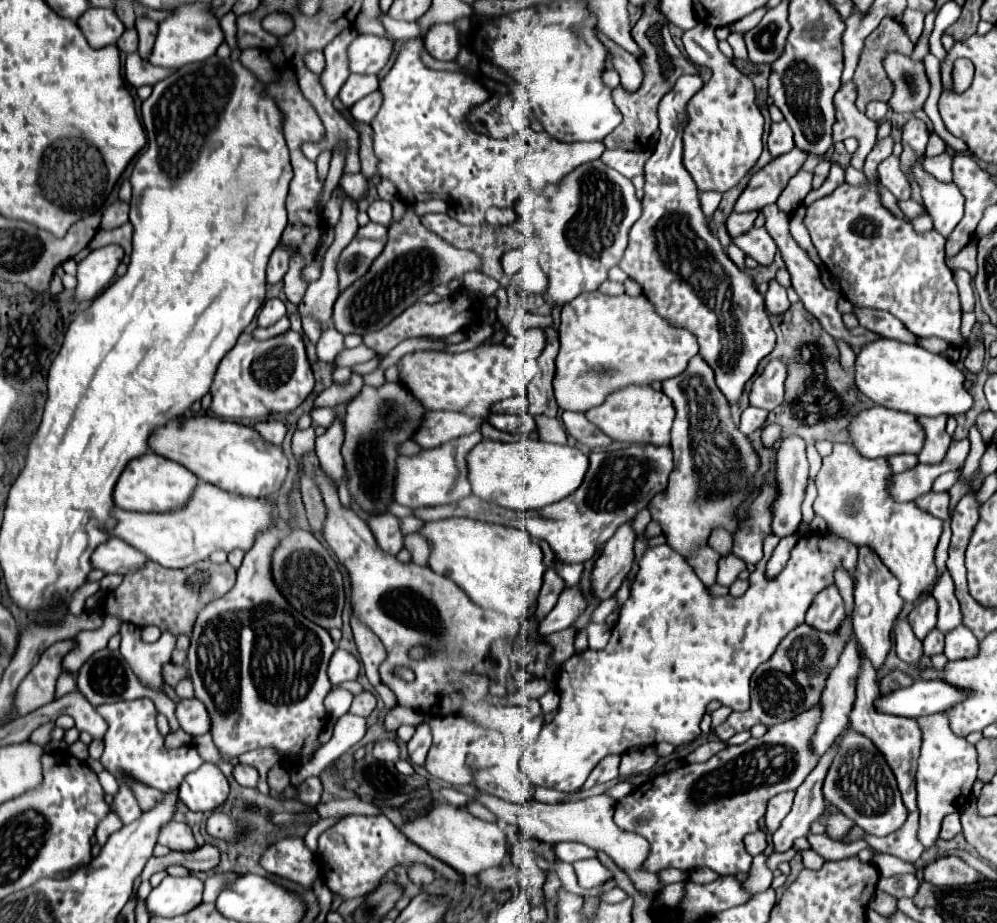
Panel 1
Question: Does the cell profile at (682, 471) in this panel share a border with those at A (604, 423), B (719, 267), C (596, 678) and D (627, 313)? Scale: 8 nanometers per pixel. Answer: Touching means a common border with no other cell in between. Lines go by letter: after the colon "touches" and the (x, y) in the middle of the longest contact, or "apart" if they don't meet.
A: touches (674, 414)
B: touches (714, 379)
C: touches (675, 550)
D: touches (682, 371)

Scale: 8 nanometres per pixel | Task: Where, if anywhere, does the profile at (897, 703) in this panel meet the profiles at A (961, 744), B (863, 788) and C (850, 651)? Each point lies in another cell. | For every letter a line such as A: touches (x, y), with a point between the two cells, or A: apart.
A: touches (931, 714)
B: apart
C: apart

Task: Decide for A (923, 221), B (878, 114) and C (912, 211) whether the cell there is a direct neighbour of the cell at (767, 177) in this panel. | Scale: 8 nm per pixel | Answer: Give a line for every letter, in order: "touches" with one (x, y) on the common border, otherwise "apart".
A: apart
B: apart
C: apart

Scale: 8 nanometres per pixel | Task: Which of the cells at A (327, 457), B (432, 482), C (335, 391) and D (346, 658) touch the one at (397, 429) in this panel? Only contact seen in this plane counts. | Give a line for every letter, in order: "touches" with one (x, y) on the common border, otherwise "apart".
A: touches (341, 446)
B: touches (395, 478)
C: touches (356, 395)
D: apart

